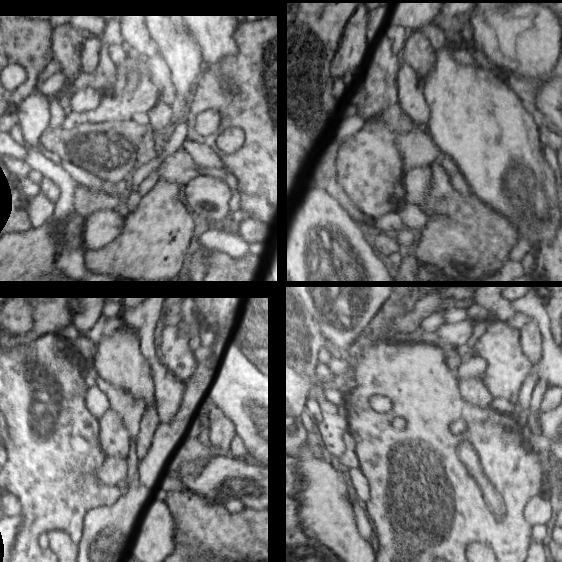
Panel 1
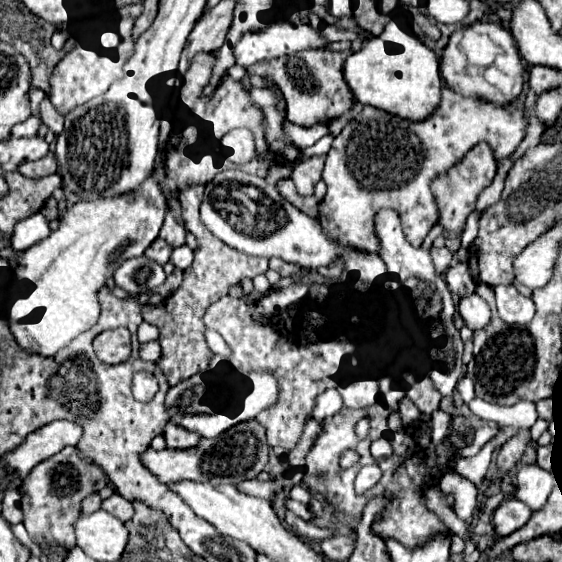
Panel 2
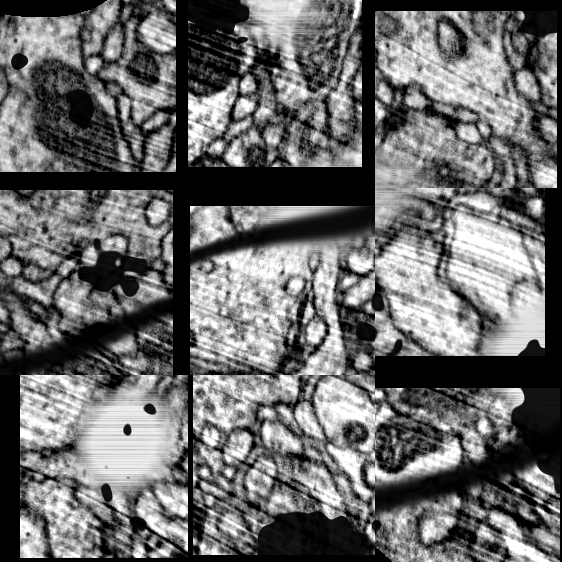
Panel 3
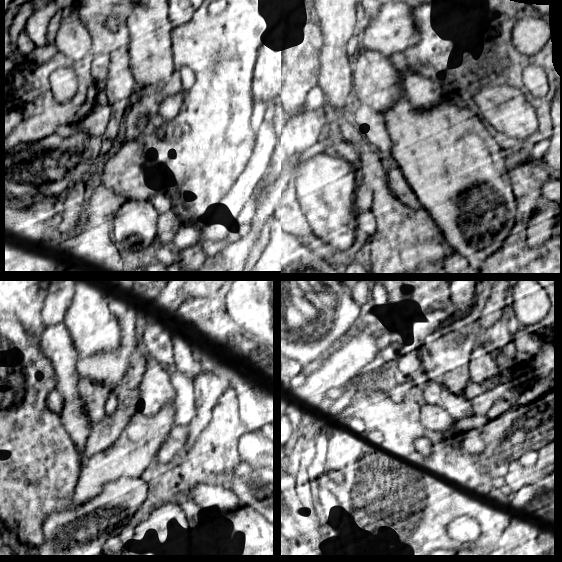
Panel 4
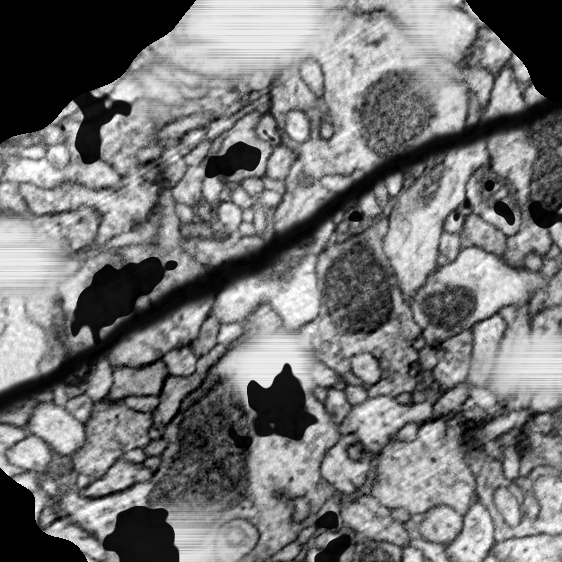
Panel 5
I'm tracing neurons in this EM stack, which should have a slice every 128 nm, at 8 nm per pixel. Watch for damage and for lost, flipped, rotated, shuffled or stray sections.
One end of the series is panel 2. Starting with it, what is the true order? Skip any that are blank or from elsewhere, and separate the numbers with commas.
2, 3, 5, 1, 4

